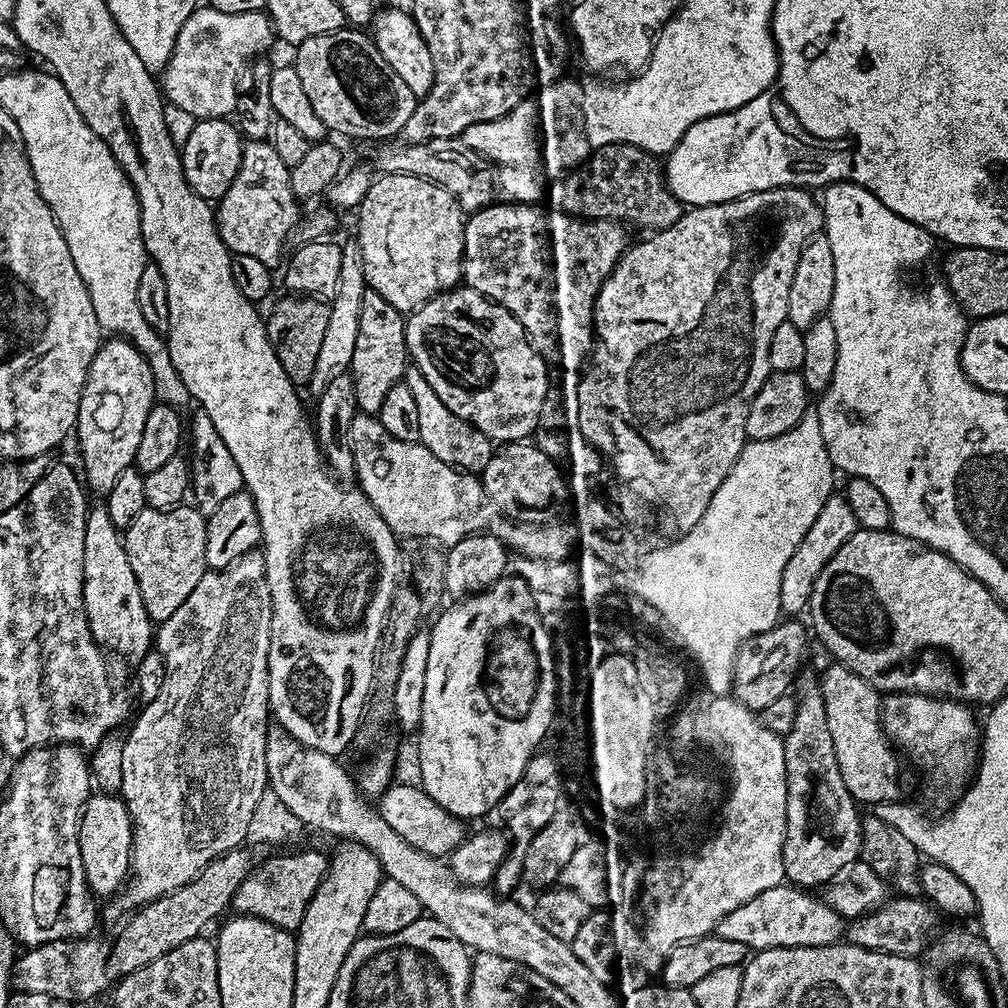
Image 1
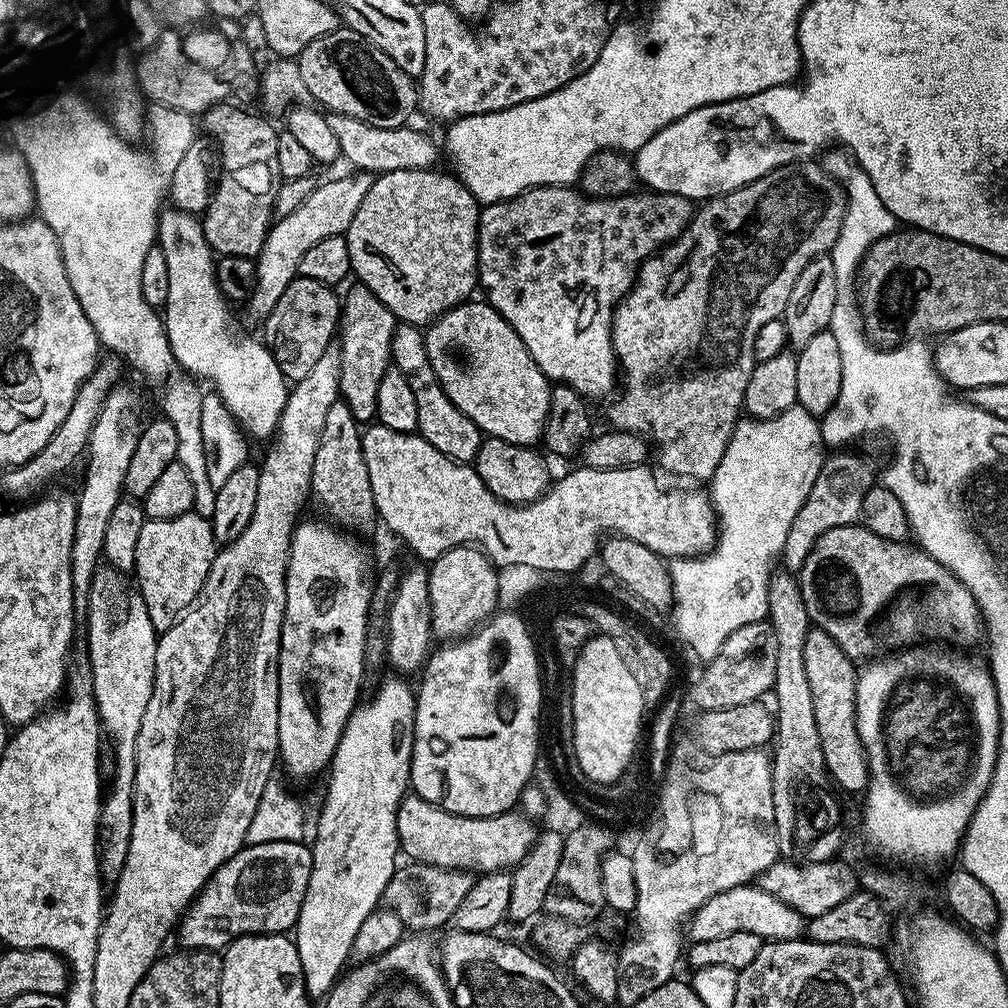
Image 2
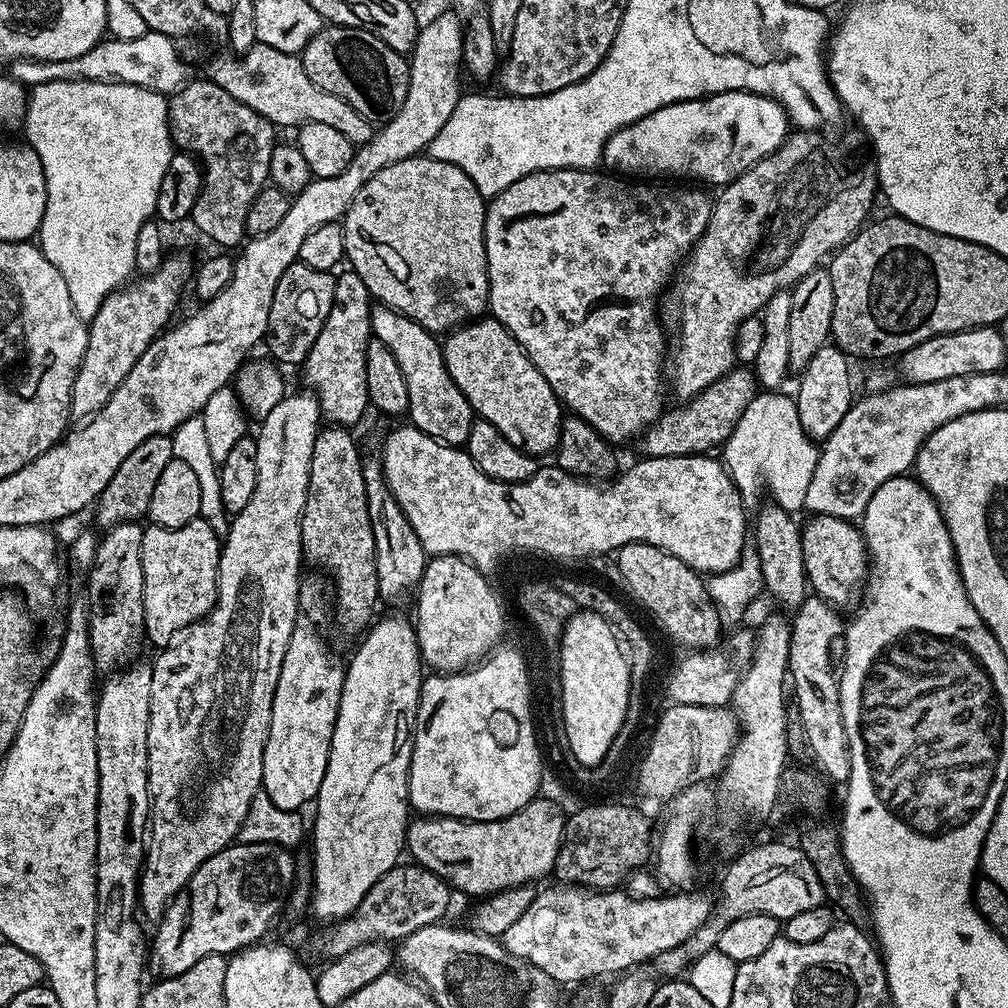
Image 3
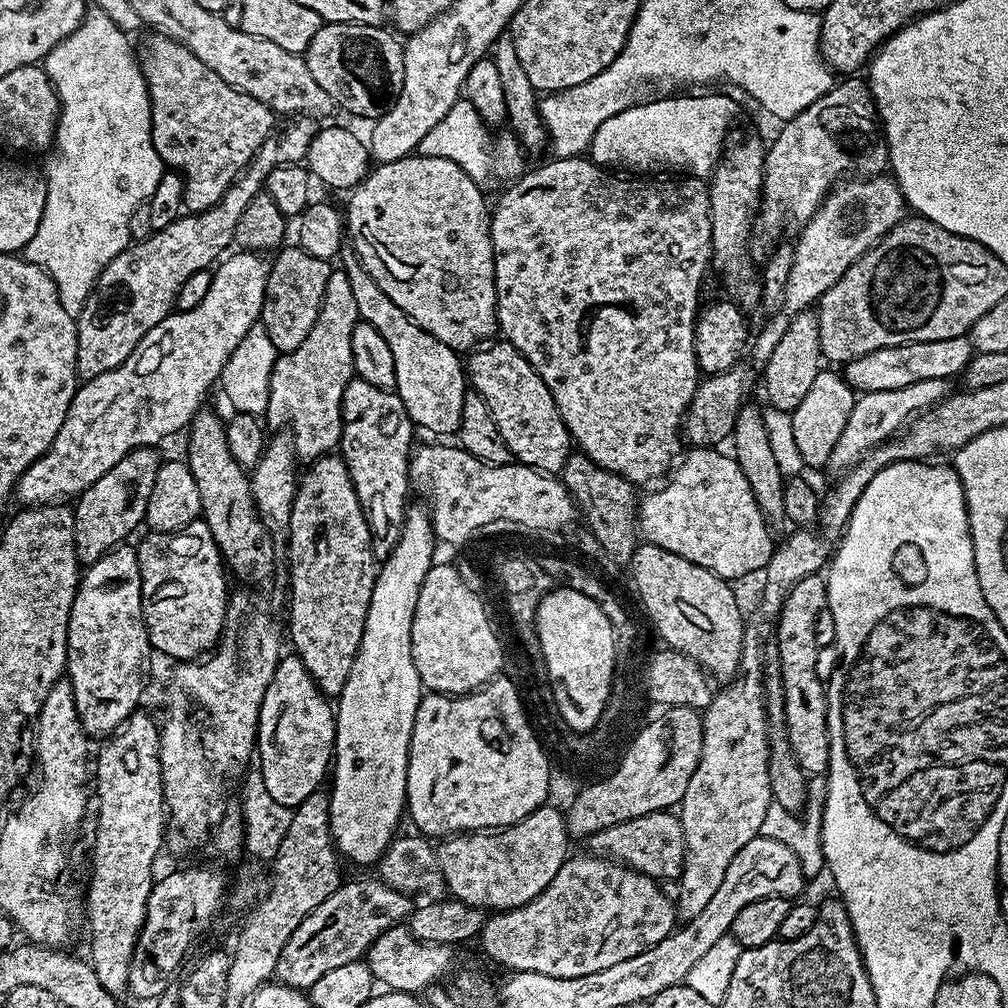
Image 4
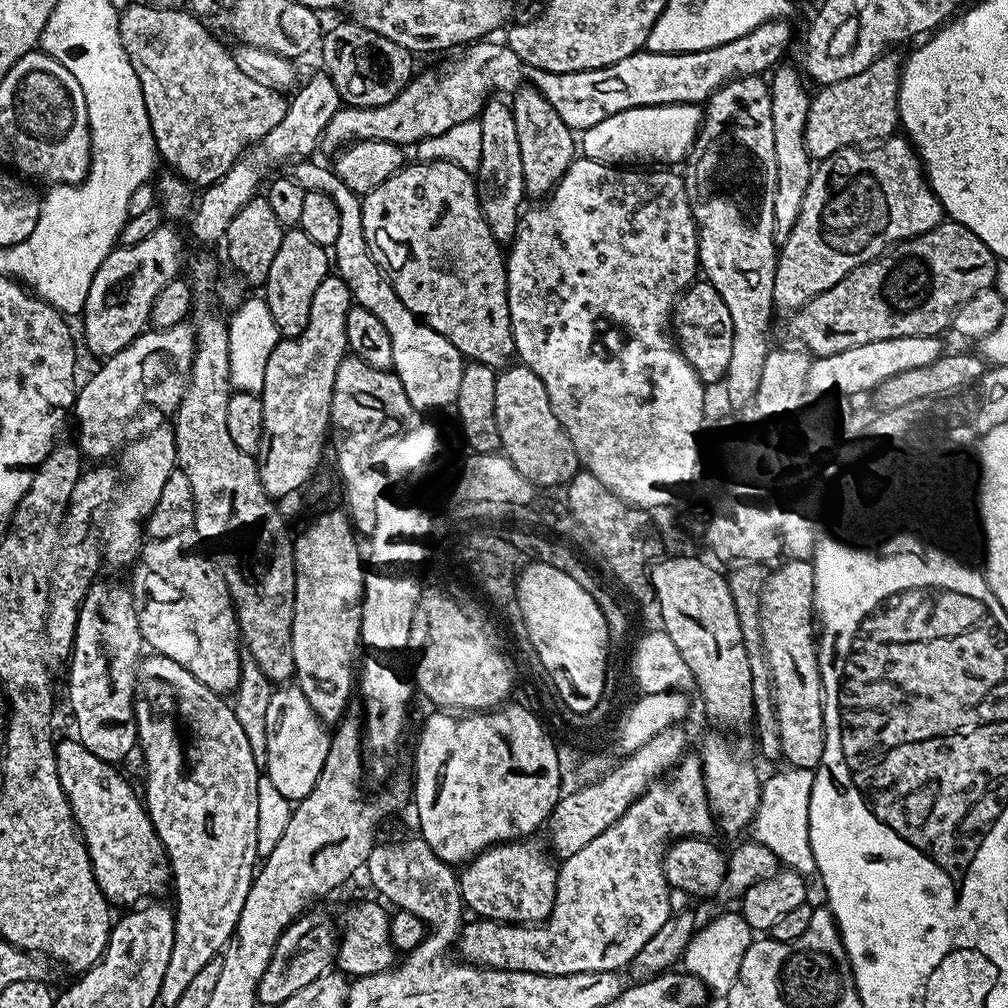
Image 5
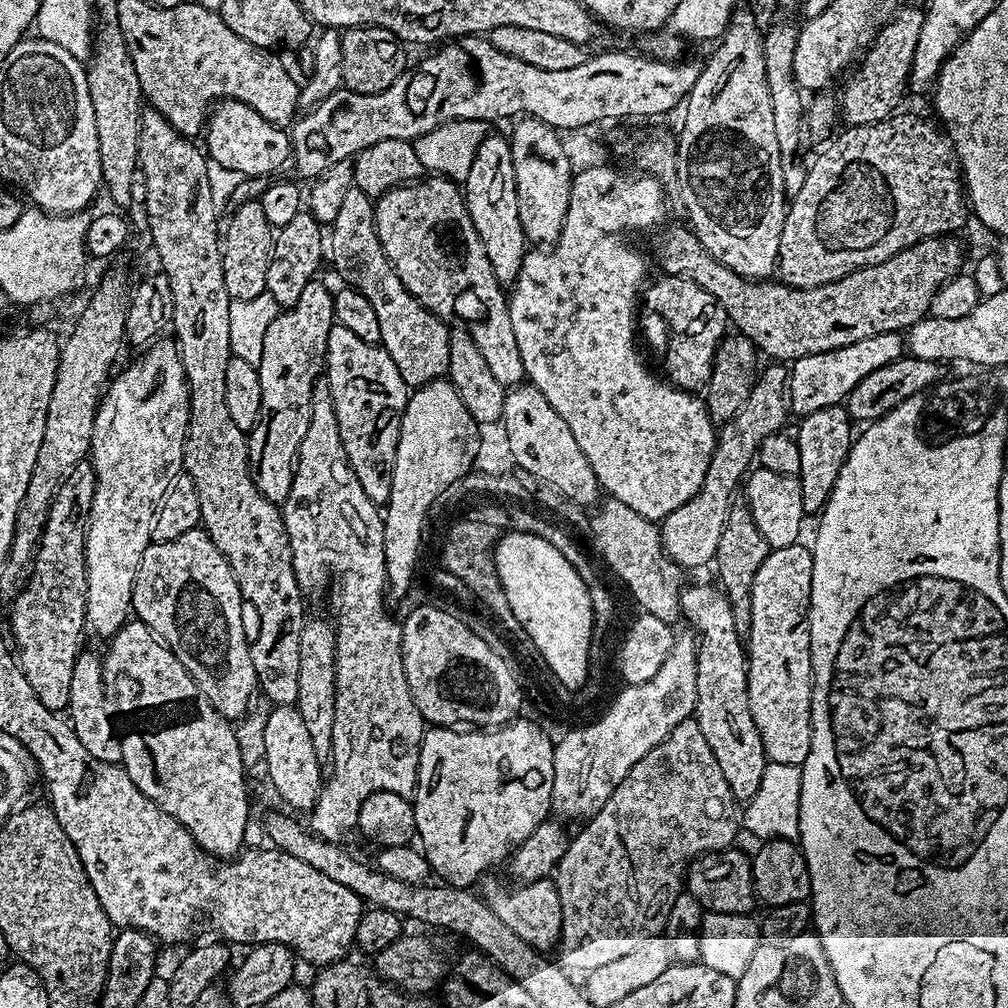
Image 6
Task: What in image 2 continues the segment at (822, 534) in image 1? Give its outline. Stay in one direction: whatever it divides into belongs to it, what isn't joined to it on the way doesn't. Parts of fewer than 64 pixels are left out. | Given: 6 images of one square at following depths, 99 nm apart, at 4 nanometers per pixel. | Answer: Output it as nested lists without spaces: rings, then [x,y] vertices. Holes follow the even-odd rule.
[[[840,454],[829,455],[824,461],[817,481],[814,482],[813,489],[810,490],[808,501],[802,506],[797,517],[794,518],[793,525],[790,526],[786,542],[782,553],[782,560],[788,564],[787,567],[792,570],[799,570],[806,562],[806,558],[816,545],[816,540],[822,534],[826,534],[828,530],[834,530],[836,526],[846,526],[847,524],[855,524],[861,519],[864,511],[864,499],[866,494],[874,486],[872,480],[872,468],[860,456],[836,456]]]

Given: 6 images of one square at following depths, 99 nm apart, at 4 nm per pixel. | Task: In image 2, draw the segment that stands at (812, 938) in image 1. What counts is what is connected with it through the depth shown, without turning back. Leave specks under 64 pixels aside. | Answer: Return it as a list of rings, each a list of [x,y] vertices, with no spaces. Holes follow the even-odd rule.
[[[743,884],[734,890],[726,890],[710,898],[710,902],[697,910],[691,917],[692,937],[695,942],[710,942],[710,938],[722,938],[735,932],[758,934],[765,942],[774,940],[798,940],[805,935],[806,918],[786,902],[774,898],[766,890],[752,884]]]

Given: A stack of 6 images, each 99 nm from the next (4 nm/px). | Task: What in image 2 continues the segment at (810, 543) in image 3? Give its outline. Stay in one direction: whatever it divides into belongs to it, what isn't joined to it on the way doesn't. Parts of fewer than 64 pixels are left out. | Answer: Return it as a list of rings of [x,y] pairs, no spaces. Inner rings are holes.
[[[860,522],[847,524],[846,526],[836,526],[834,530],[828,530],[826,534],[819,536],[814,550],[810,552],[806,562],[798,570],[800,593],[802,594],[802,602],[806,602],[806,614],[809,621],[826,634],[830,634],[830,638],[834,638],[834,642],[838,642],[838,646],[842,646],[842,650],[853,662],[868,662],[873,658],[879,657],[881,653],[888,654],[893,650],[904,650],[909,646],[919,645],[921,642],[927,641],[924,639],[927,638],[928,632],[930,635],[937,636],[940,639],[937,641],[948,642],[944,640],[957,640],[960,644],[972,644],[979,636],[980,638],[982,636],[980,607],[976,605],[976,600],[970,594],[970,590],[966,590],[963,582],[953,572],[942,567],[929,552],[925,552],[919,546],[907,548],[908,546],[907,543],[899,540],[882,538],[878,534],[874,534],[874,530],[870,530]]]

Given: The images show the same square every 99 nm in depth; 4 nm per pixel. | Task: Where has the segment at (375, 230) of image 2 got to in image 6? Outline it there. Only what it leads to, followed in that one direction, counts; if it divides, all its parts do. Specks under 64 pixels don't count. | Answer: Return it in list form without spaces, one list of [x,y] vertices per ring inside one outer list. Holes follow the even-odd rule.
[[[432,174],[382,193],[374,207],[378,242],[402,286],[434,315],[456,315],[474,338],[482,358],[486,358],[490,374],[506,390],[525,383],[522,350],[518,350],[514,326],[510,326],[508,296],[498,278],[494,278],[494,266],[486,258],[474,222],[470,222],[461,185],[446,176]]]

